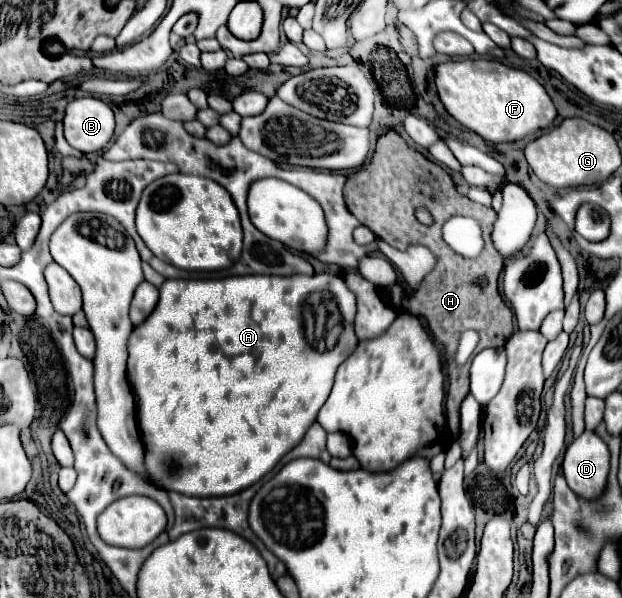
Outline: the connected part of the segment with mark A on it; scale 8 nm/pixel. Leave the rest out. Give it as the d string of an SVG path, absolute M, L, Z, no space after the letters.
M320 273L312 277L306 277L306 275L296 275L296 277L246 275L246 277L224 277L224 279L168 279L164 281L164 285L160 287L160 301L156 309L152 311L148 321L144 321L144 325L134 327L130 343L128 343L130 345L128 347L128 353L130 353L128 355L128 381L132 385L132 391L138 403L138 431L144 441L144 467L146 467L148 477L156 481L154 485L158 485L164 491L178 491L178 493L192 495L192 497L224 497L224 495L232 495L232 493L238 493L250 487L260 477L264 477L268 471L272 471L274 465L280 461L280 457L284 457L290 449L294 449L300 443L300 437L304 437L308 427L316 421L316 413L320 411L322 403L326 401L332 389L332 381L334 381L334 373L338 365L356 347L358 341L352 341L352 324L355 315L356 297L340 275L328 275L328 273Z

